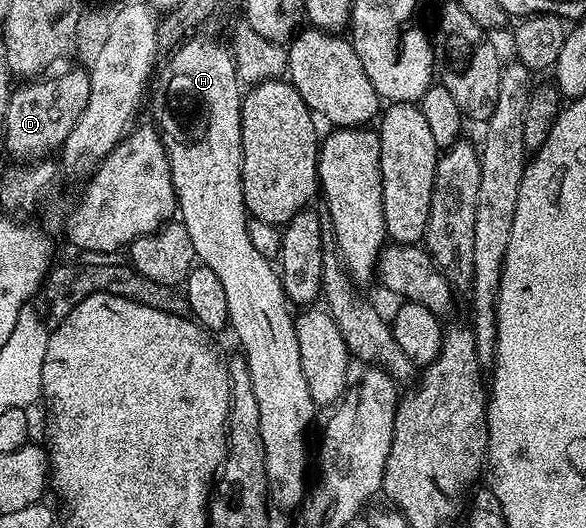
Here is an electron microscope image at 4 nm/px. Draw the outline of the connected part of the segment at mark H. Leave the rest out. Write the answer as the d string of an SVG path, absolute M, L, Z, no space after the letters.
M191 38L186 40L184 43L178 45L177 48L173 49L169 53L170 56L166 60L166 65L162 68L162 80L155 79L152 84L152 92L154 88L154 97L150 100L150 112L154 115L153 123L156 125L158 130L158 135L162 138L162 144L166 148L166 153L170 159L170 173L172 174L172 182L174 183L174 194L176 197L176 208L180 213L180 222L188 230L188 238L192 238L192 246L194 247L194 255L197 257L201 263L207 264L214 273L216 273L216 278L220 278L220 283L224 285L224 295L228 297L228 314L230 315L229 327L234 328L234 332L238 335L238 340L242 343L242 348L240 348L241 355L246 357L246 365L248 366L248 374L252 378L252 390L256 393L256 402L258 403L260 410L260 435L264 442L264 466L267 468L267 482L269 484L269 499L274 500L287 500L288 503L294 504L293 506L301 505L307 491L308 491L308 480L306 484L306 431L310 428L310 423L314 420L314 411L316 411L316 405L312 394L308 394L308 382L304 378L304 370L300 370L300 342L296 342L296 330L294 329L294 316L292 315L291 305L288 303L284 290L282 289L282 278L281 275L276 271L275 265L271 263L269 259L266 259L264 254L256 250L256 247L252 244L252 238L249 237L249 226L248 213L246 210L246 203L244 202L244 194L242 193L242 97L244 95L243 85L238 79L238 71L234 68L234 57L230 55L229 51L225 47L218 48L218 44L214 40L197 40L197 38Z

